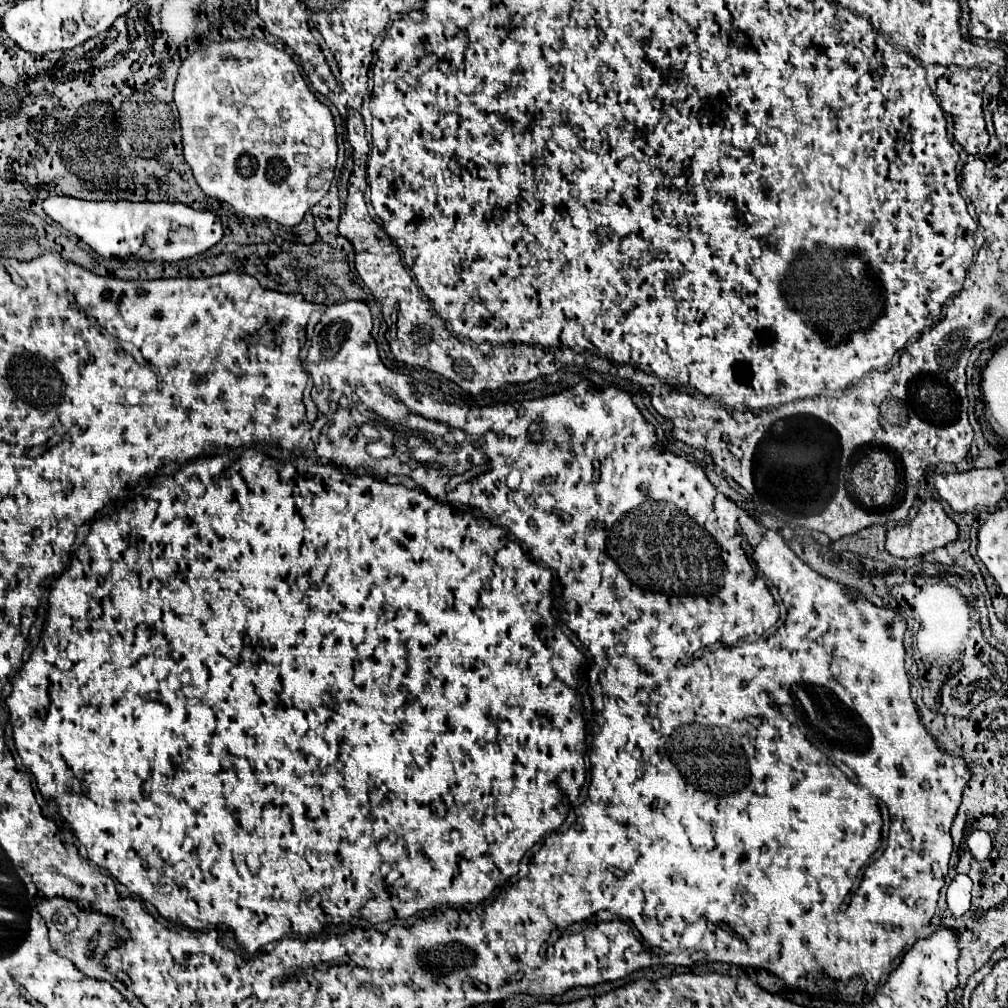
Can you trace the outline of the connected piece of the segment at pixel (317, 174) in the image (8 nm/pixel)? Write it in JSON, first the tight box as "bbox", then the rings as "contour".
{"bbox":[174,39,336,227],"contour":[[[240,39],[240,41],[226,41],[220,45],[210,45],[208,49],[200,49],[194,55],[190,55],[182,67],[180,67],[180,75],[174,87],[174,103],[178,107],[180,113],[180,125],[182,125],[182,145],[184,145],[184,157],[188,161],[188,165],[192,167],[194,179],[198,181],[200,189],[220,201],[228,201],[236,211],[252,217],[252,219],[268,219],[268,221],[276,221],[280,225],[288,225],[294,227],[302,221],[304,213],[322,201],[322,197],[328,193],[330,189],[330,181],[334,177],[334,169],[336,169],[336,127],[334,127],[334,119],[332,113],[326,105],[322,105],[314,93],[308,89],[300,67],[292,61],[292,57],[264,41],[258,39]]]}

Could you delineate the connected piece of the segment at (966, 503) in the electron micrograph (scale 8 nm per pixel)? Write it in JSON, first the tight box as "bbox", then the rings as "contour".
{"bbox":[934,469,1006,513],"contour":[[[1000,469],[942,473],[934,477],[934,487],[956,513],[996,507],[1006,493],[1004,475]]]}

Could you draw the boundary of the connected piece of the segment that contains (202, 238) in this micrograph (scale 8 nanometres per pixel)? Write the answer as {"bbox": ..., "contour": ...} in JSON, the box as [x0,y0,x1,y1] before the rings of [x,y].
{"bbox":[44,197,222,261],"contour":[[[48,197],[44,213],[80,237],[104,259],[132,257],[142,245],[150,247],[146,261],[180,261],[208,251],[222,239],[222,225],[210,211],[194,211],[184,203],[132,203],[82,201],[74,197]]]}

